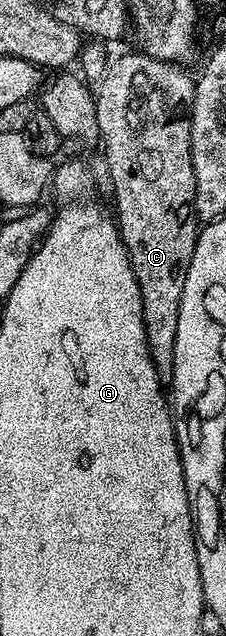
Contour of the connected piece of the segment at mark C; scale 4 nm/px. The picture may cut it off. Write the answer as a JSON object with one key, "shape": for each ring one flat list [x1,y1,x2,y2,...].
{"shape":[[136,53,136,55,123,55,120,59,110,60,109,66,104,70,101,78,98,80,97,86,94,88,93,94,95,96,95,108,97,109,97,125,99,126,99,137,101,140,101,148,103,147,103,155,107,158,107,167,111,170,111,187,115,190,115,211,113,207,113,215,117,220,117,226,119,228,119,238,123,240,123,247,127,251,127,256,131,262,131,268,133,273,137,277,137,285,139,286,139,292,141,293,141,305,143,306,143,324,145,325,145,337,147,338,147,344,149,345,149,353,151,359,155,363,155,368,159,374,159,378,164,381,170,381,173,377,173,345,177,345,177,313,181,313,181,293,185,293,185,273,189,273,189,261,193,261,193,249,195,248,195,241,197,238,197,216,195,214,195,174,193,173,193,157,191,156,191,106,195,100,195,85,196,80,190,79,189,76,183,72,184,68,177,63,166,63,160,59,154,59,151,55,144,55,142,53]]}

